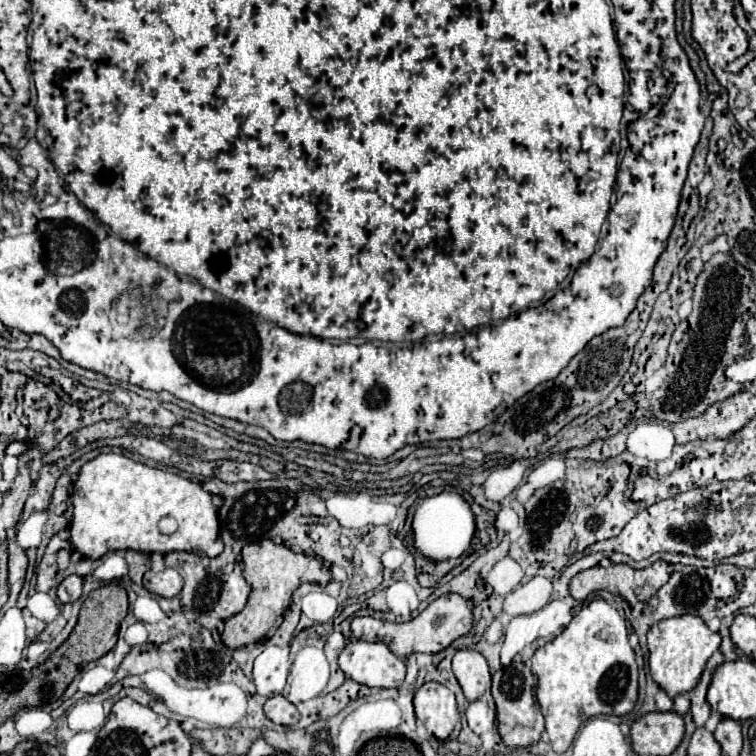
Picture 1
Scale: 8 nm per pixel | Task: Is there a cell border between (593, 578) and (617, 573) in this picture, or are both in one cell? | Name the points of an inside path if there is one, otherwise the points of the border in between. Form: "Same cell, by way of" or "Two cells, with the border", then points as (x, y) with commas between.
Same cell, by way of (605, 580)

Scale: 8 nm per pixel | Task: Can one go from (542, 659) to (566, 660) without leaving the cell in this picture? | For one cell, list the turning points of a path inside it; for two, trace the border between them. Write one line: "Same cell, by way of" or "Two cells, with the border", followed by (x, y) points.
Same cell, by way of (557, 667)

